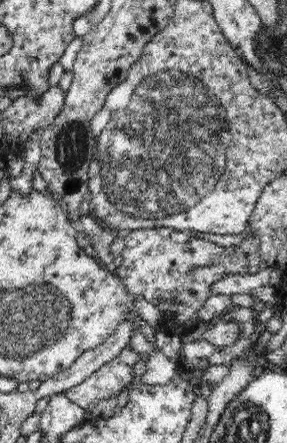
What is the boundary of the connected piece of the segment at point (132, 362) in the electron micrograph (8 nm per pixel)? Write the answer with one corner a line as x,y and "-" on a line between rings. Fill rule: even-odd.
128,348
89,375
82,383
71,386
63,393
72,403
92,410
100,399
116,395
133,381
133,369
139,362
139,353

